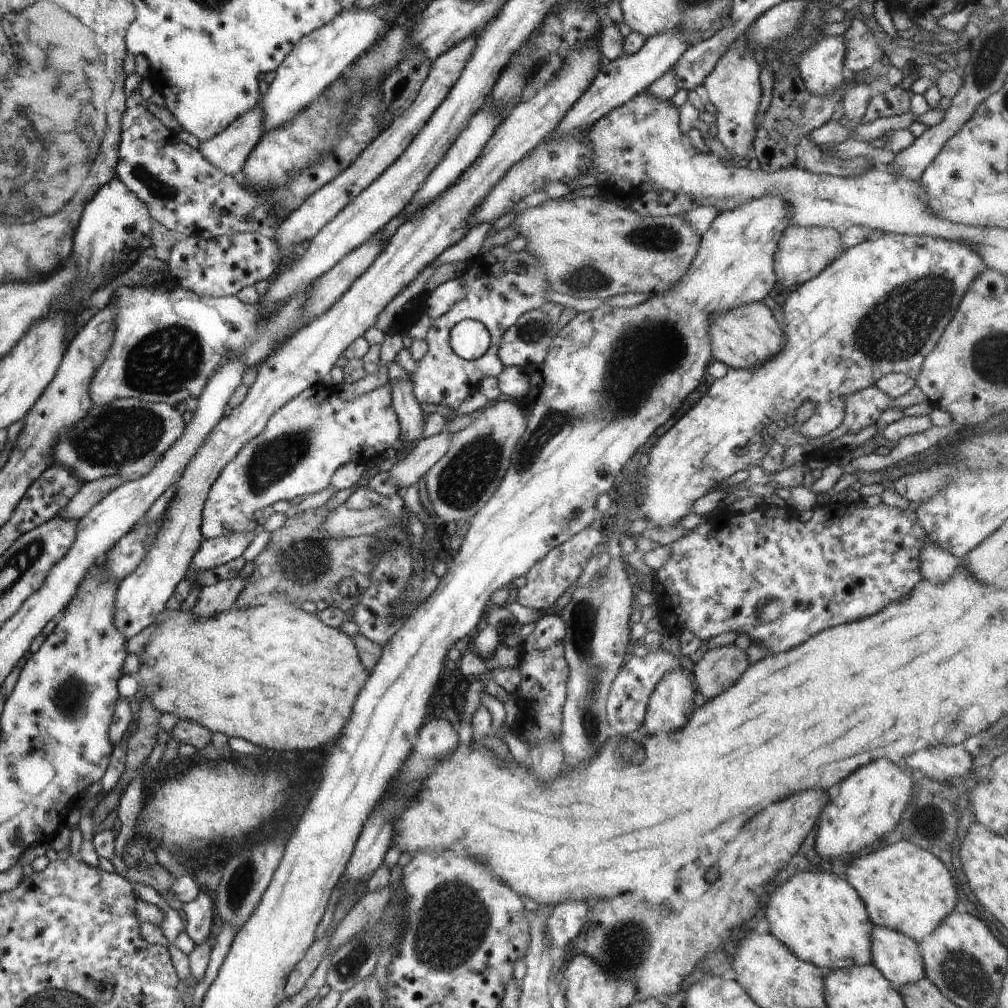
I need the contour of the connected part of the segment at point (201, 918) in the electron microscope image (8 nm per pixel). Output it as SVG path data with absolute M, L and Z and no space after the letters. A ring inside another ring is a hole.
M200 887L200 894L190 902L183 904L184 919L186 919L186 934L194 944L204 944L210 937L210 927L214 922L214 901L206 888Z

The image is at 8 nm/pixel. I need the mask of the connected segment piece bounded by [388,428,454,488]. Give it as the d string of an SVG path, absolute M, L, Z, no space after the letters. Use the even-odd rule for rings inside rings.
M446 428L434 436L422 438L410 448L404 460L398 459L394 463L388 474L402 488L418 483L418 480L424 477L434 463L448 452L452 436L454 434Z

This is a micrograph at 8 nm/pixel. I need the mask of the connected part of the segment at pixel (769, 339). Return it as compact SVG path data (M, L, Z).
M764 303L740 304L738 308L732 308L720 316L710 316L709 319L709 348L713 360L724 362L730 368L754 370L784 350L784 330Z

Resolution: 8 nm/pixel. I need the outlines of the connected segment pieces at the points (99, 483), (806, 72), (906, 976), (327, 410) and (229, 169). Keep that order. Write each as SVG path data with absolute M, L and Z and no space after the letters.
M108 476L96 481L84 483L84 486L76 492L76 496L68 502L68 506L59 515L68 516L70 520L80 520L86 516L106 494L122 486L126 480L120 476Z
M842 35L822 36L800 54L797 69L808 92L826 96L844 84L846 40Z
M876 925L872 928L872 963L895 987L920 982L926 976L917 942Z
M390 382L354 400L342 400L338 391L332 396L332 392L328 392L321 384L303 390L272 414L266 428L252 438L232 462L224 466L204 503L201 522L203 538L211 539L259 530L257 521L252 518L256 510L264 509L280 500L293 500L296 496L311 495L330 487L332 475L340 466L349 462L373 463L398 440L400 433L399 420L393 409Z
M255 104L218 136L208 142L199 142L198 150L224 174L240 178L248 154L256 148L264 133L264 112L260 104Z

